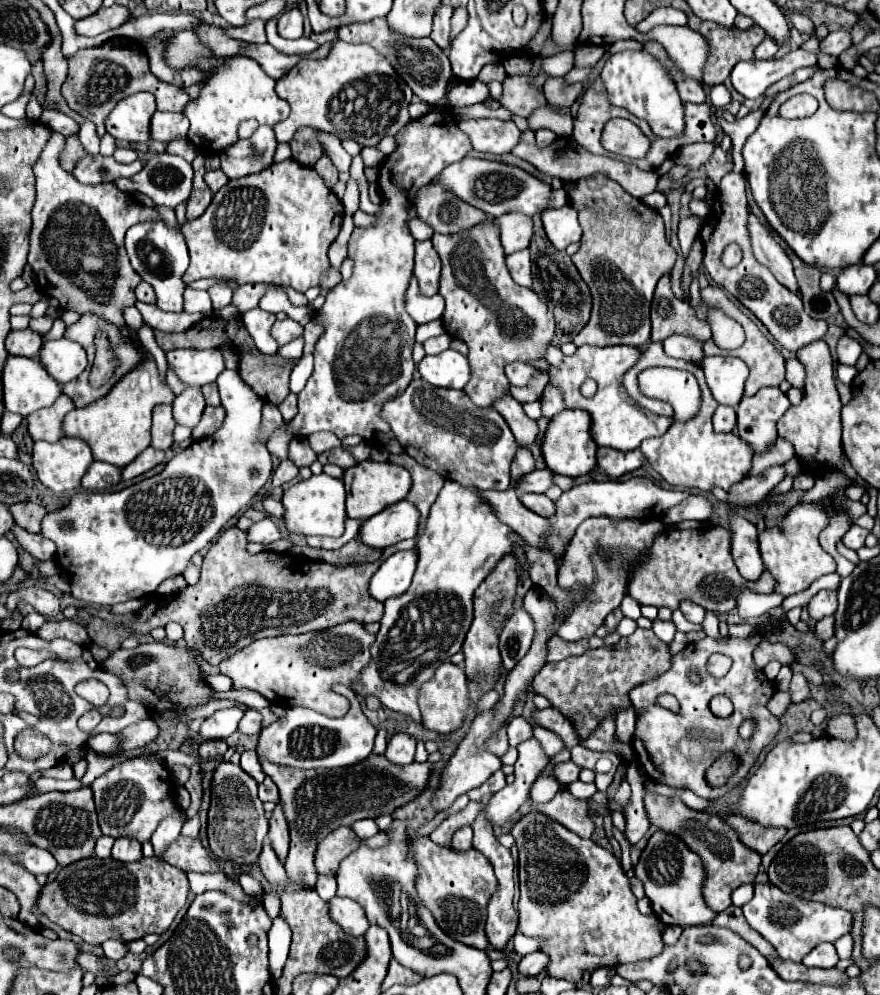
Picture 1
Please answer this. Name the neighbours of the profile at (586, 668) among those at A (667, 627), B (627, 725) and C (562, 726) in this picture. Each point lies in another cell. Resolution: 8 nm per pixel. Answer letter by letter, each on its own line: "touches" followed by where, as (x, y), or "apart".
A: touches (657, 636)
B: touches (622, 709)
C: touches (567, 720)

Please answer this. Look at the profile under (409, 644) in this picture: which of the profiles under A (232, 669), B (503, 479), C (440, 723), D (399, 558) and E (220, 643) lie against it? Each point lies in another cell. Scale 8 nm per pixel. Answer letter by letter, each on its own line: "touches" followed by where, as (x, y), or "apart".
A: touches (369, 661)
B: touches (462, 484)
C: touches (421, 685)
D: touches (411, 579)
E: touches (428, 514)

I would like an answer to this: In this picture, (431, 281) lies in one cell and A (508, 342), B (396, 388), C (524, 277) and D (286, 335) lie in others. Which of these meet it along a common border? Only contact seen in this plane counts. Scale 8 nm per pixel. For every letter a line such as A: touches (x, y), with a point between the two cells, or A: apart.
A: touches (440, 263)
B: touches (414, 257)
C: apart
D: apart

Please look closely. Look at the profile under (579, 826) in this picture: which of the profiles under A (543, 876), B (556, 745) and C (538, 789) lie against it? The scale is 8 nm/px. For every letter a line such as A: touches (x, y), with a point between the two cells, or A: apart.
A: touches (561, 824)
B: apart
C: touches (548, 800)

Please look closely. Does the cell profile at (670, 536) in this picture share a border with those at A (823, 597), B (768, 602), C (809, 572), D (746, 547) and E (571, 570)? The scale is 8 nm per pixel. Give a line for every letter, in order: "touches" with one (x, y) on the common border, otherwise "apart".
A: apart
B: touches (750, 589)
C: touches (772, 578)
D: touches (735, 563)
E: touches (640, 560)

